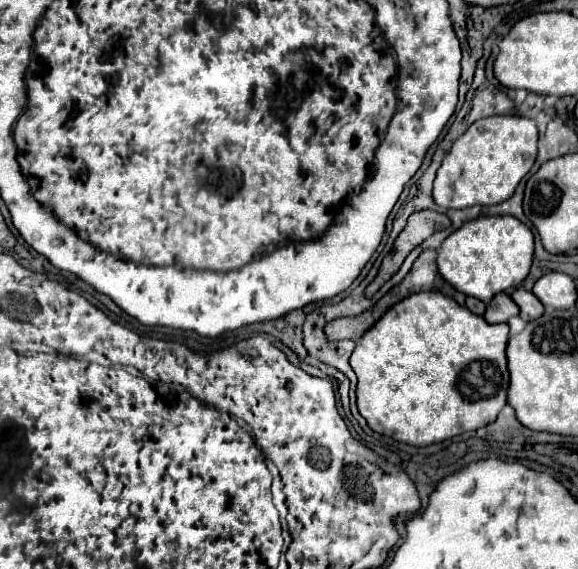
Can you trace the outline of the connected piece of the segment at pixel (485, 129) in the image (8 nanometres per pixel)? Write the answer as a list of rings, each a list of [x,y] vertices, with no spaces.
[[[490,116],[484,120],[474,122],[452,146],[452,150],[446,154],[442,160],[442,166],[438,168],[432,196],[438,206],[442,208],[468,208],[468,206],[492,206],[508,200],[518,182],[528,174],[536,160],[536,140],[538,140],[538,130],[536,124],[530,118],[524,116]]]

